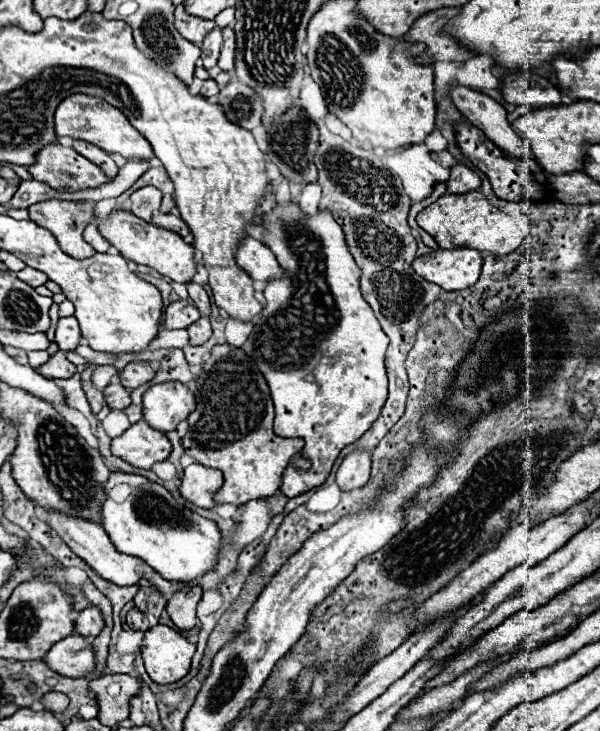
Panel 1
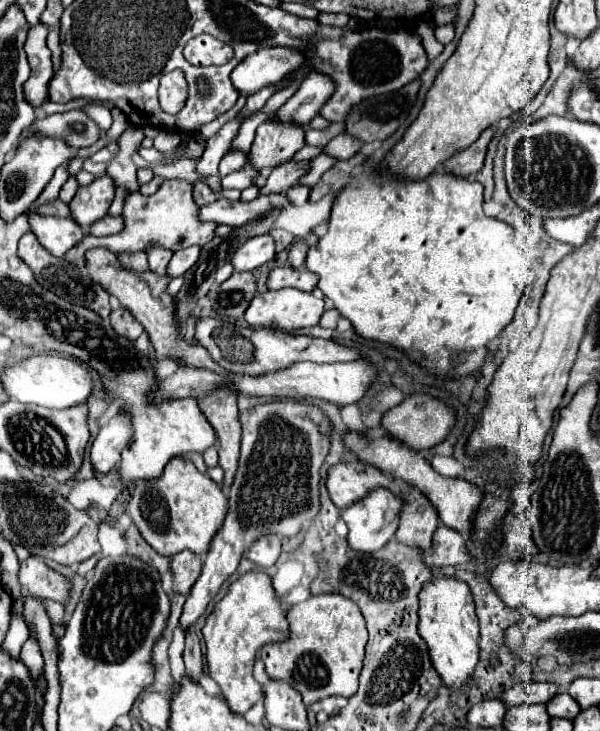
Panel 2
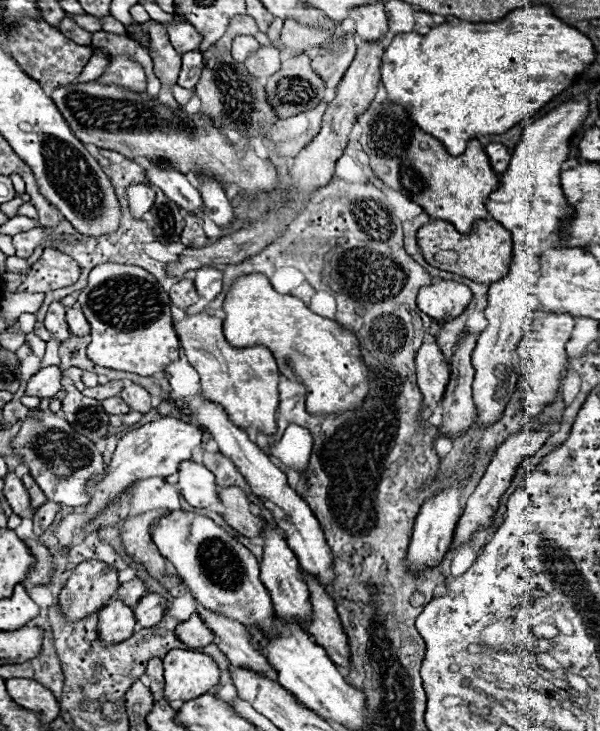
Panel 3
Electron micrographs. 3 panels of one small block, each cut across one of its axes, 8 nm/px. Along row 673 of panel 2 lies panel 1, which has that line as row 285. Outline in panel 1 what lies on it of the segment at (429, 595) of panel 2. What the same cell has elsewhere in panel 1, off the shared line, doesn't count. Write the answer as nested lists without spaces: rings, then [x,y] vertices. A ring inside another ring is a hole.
[[[436,250],[414,260],[414,270],[428,282],[446,292],[458,292],[474,286],[482,272],[482,254],[478,250]]]

